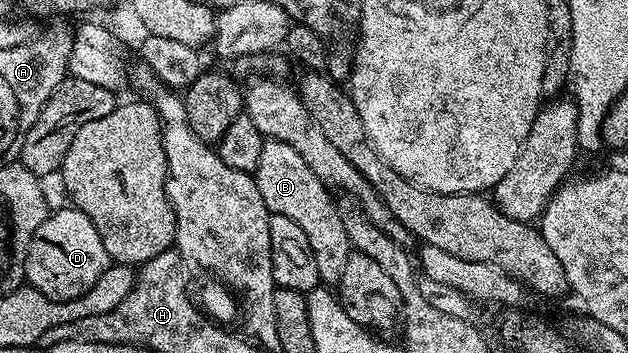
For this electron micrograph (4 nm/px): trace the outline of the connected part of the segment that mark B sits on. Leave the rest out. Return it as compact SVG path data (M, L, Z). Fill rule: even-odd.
M271 138L264 141L254 179L258 194L262 194L262 202L266 202L271 215L285 216L298 222L298 227L306 233L310 242L310 250L314 250L314 262L318 262L321 281L328 286L335 285L348 261L350 245L346 226L340 217L341 209L336 208L332 201L333 193L328 185L322 183L318 174L306 166L306 162L302 162L302 154L298 154L298 150L286 146L286 142Z

